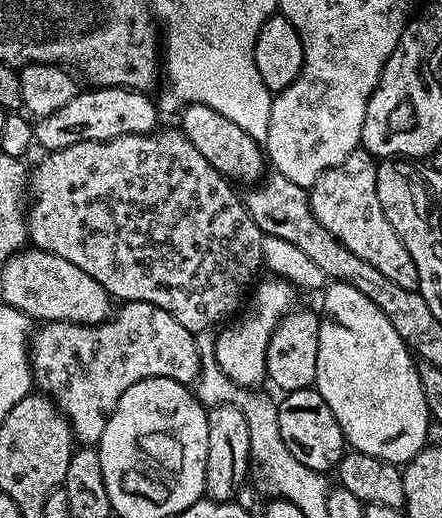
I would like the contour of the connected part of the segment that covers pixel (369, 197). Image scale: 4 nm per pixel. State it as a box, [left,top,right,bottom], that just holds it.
[309,146,419,291]

